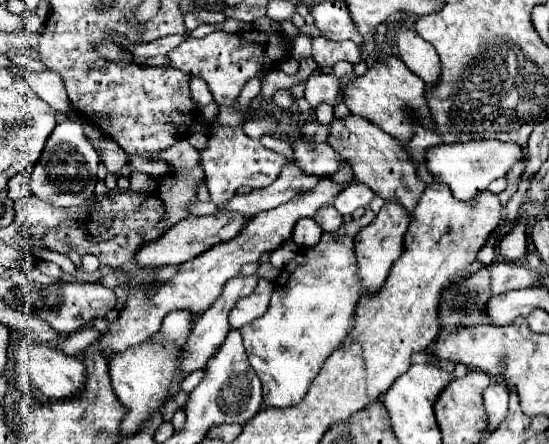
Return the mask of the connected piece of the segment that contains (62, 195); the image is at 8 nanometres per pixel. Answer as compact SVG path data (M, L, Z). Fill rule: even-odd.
M69 122L57 124L57 128L53 130L53 134L47 140L45 150L47 152L43 152L37 164L31 168L33 194L51 206L55 206L55 202L59 202L59 208L81 206L95 192L97 166L99 166L95 150L91 150L87 142L83 142L83 126L69 124Z

